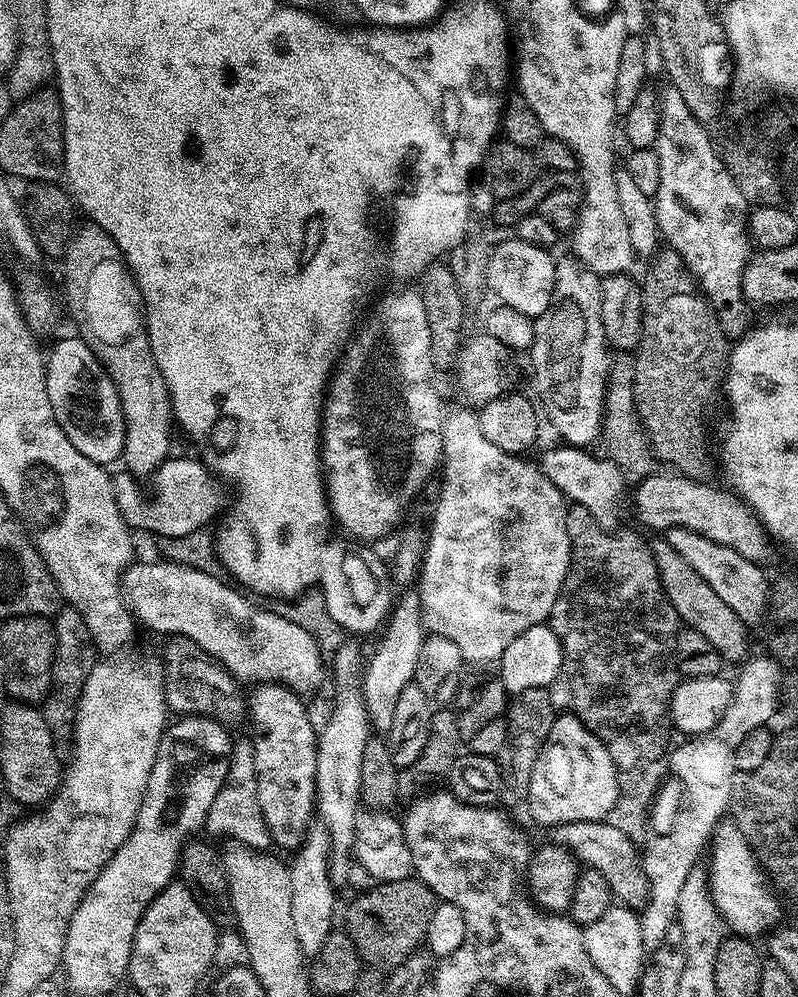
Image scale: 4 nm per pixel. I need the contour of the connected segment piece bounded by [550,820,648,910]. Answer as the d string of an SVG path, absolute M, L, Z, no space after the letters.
M604 820L558 824L551 832L551 843L567 848L585 869L602 874L602 878L606 878L613 897L623 907L640 910L648 903L648 879L641 857L638 855L637 841L631 840L617 827Z

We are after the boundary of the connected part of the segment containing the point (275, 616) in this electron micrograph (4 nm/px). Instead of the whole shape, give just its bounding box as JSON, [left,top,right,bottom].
[120,559,326,694]

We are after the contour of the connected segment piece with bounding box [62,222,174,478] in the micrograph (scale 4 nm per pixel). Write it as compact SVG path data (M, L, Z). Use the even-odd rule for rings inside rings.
M91 222L82 224L73 231L72 240L62 257L64 292L76 319L75 331L100 359L118 390L124 415L123 467L137 478L148 478L170 456L168 447L172 444L174 429L172 396L162 378L162 370L158 370L158 362L154 362L144 299L135 278L128 271L128 265L124 263L124 256L118 246L114 246L106 230ZM84 264L96 264L85 280Z

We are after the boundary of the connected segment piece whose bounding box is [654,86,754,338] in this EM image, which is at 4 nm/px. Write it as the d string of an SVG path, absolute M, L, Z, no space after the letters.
M668 86L665 88L666 88L665 92L663 93L661 91L658 96L658 103L660 105L660 125L658 126L658 138L656 139L656 142L654 145L656 153L658 154L658 190L656 191L656 195L654 197L654 207L656 210L656 227L662 237L663 243L665 245L668 245L669 247L675 249L676 253L679 254L684 259L684 264L687 266L687 268L689 268L689 270L692 271L692 276L696 279L697 284L700 285L700 291L703 292L704 295L708 297L709 304L711 304L712 307L716 309L716 311L720 317L720 324L722 327L724 327L725 332L728 333L729 337L739 338L739 337L743 336L744 333L747 332L750 327L750 321L748 321L748 310L750 310L750 308L744 299L744 292L740 288L740 276L742 275L742 273L744 273L744 267L746 267L748 264L749 256L753 255L753 252L754 252L754 245L748 235L748 229L747 229L748 218L750 215L750 205L749 205L748 199L746 197L744 197L744 195L742 194L742 190L738 190L738 186L734 186L734 178L730 178L730 170L726 170L726 166L724 165L723 155L721 155L721 153L718 151L718 148L717 148L717 152L716 152L715 146L712 145L711 138L708 137L709 129L707 127L705 127L705 125L701 124L701 122L698 118L694 118L694 114L692 114L690 112L690 106L686 106L685 100L682 99L682 94L678 94L678 90L676 88L671 87L671 86Z

